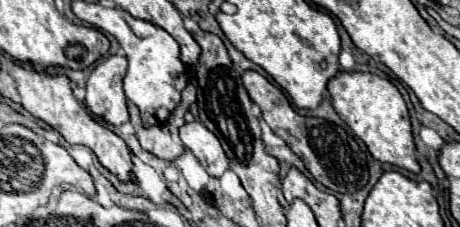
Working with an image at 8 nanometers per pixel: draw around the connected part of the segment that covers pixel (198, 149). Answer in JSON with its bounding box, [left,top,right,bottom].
[180,123,230,177]

